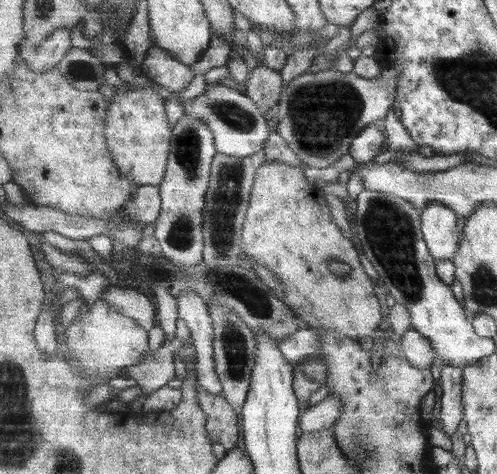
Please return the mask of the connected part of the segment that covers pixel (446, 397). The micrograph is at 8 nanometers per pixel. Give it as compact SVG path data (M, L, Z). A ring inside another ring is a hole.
M442 364L439 378L443 393L437 416L444 425L444 433L450 438L457 433L459 424L464 421L463 371L461 367Z

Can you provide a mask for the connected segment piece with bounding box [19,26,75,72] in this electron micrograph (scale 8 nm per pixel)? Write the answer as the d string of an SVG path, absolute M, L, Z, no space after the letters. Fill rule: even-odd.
M58 28L46 41L31 43L25 38L19 44L20 56L27 61L33 72L49 72L55 69L62 58L73 47L72 38L75 28Z

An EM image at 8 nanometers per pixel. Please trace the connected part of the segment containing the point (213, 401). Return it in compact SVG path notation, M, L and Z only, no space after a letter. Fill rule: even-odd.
M197 384L198 399L206 411L207 431L213 442L221 442L228 452L239 440L240 416L222 394L214 395Z

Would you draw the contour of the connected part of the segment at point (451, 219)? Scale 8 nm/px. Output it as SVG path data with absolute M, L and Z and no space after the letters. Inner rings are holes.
M430 204L422 211L422 231L436 259L452 259L461 245L458 214L447 205Z

